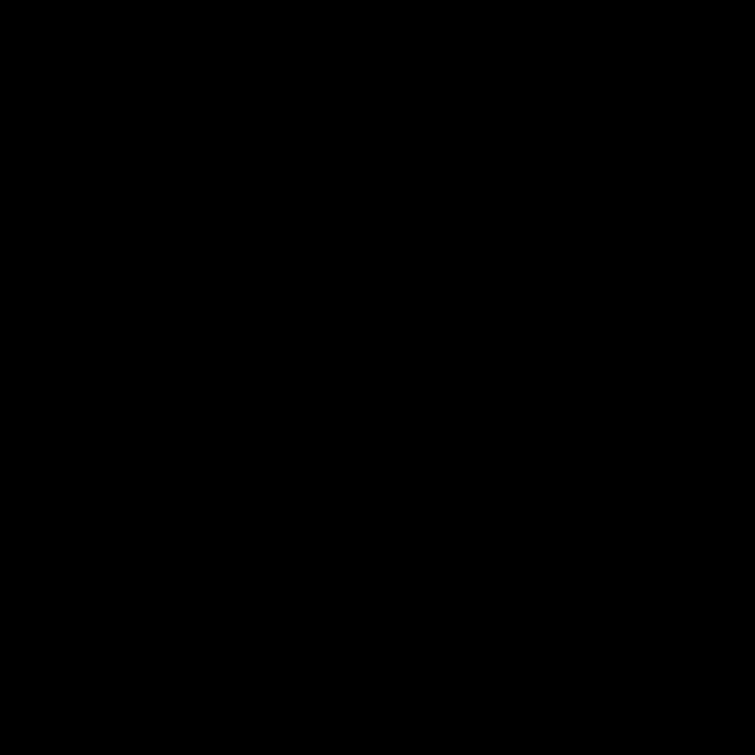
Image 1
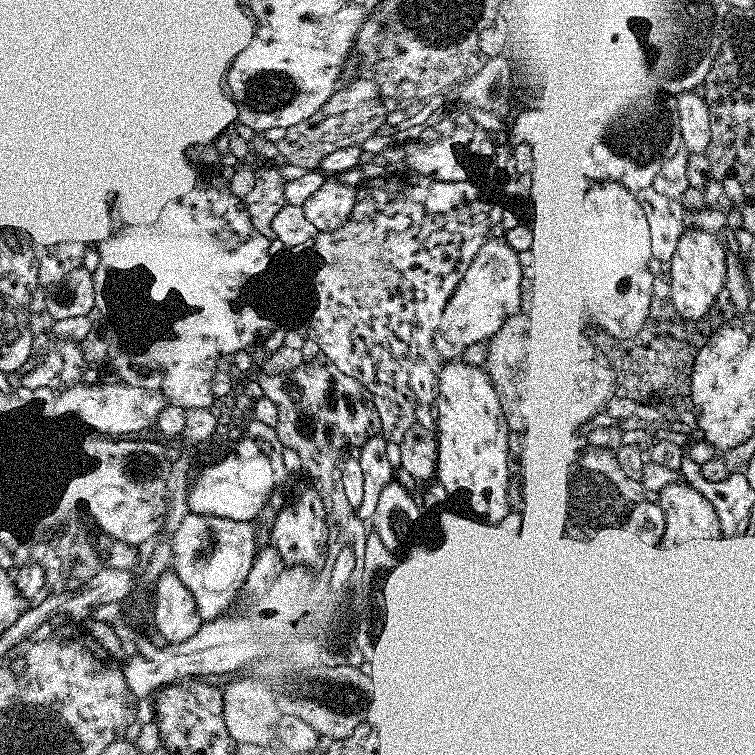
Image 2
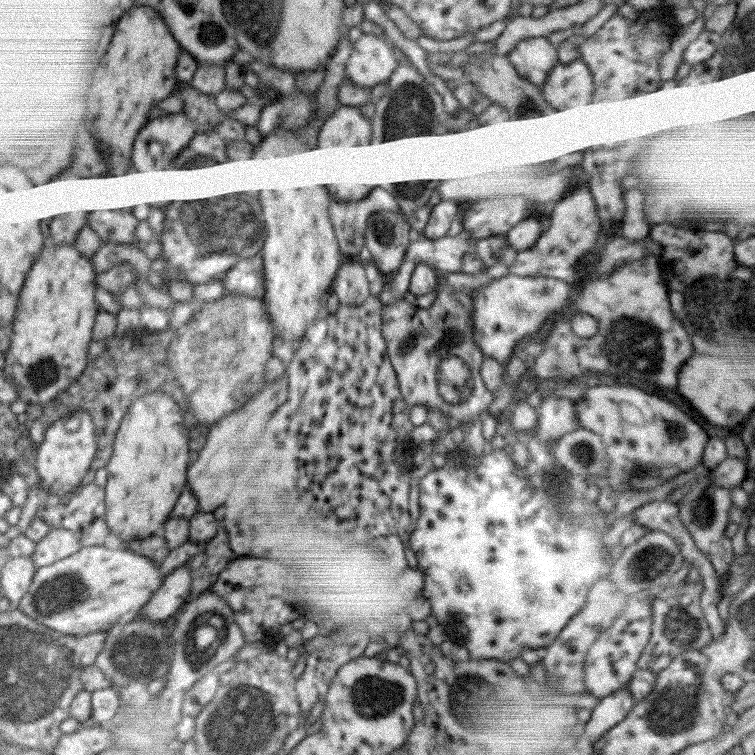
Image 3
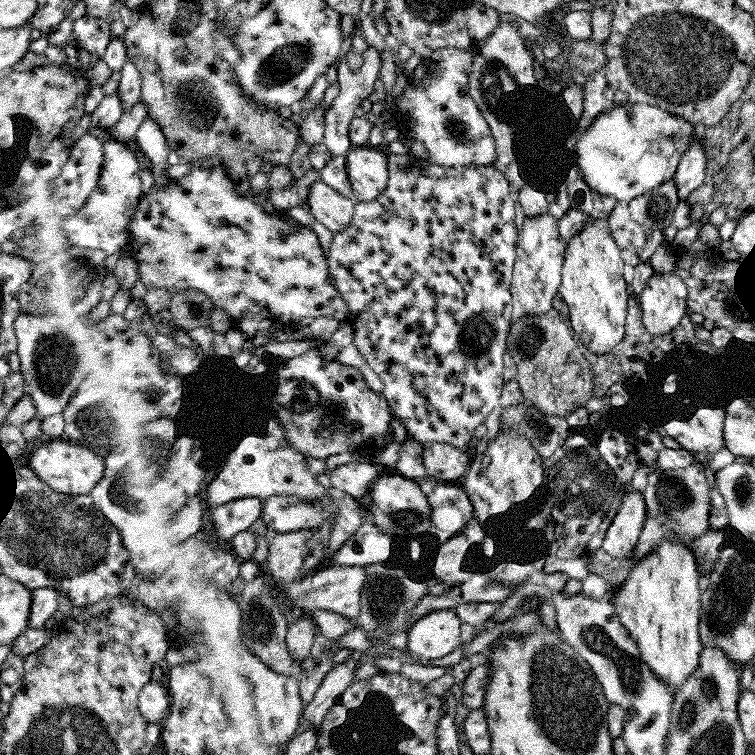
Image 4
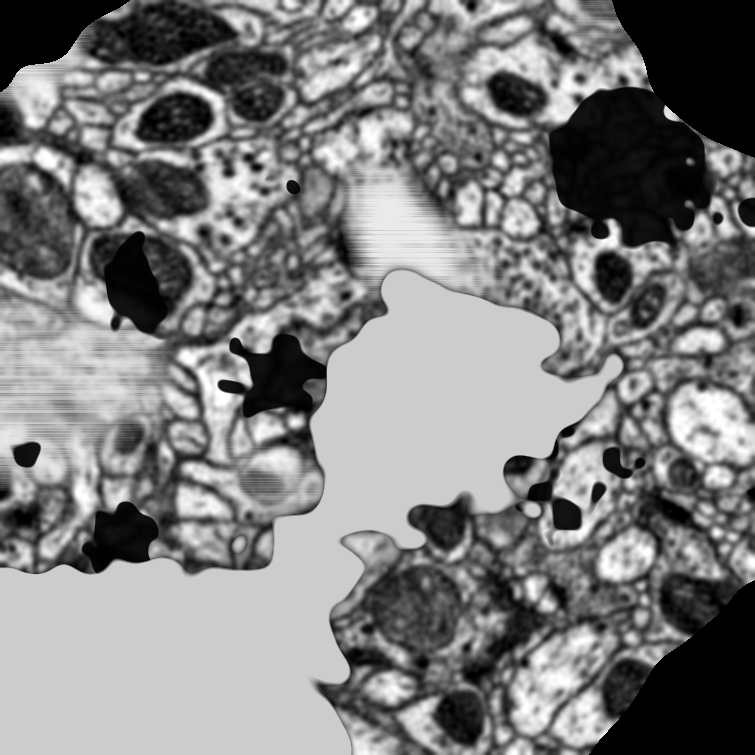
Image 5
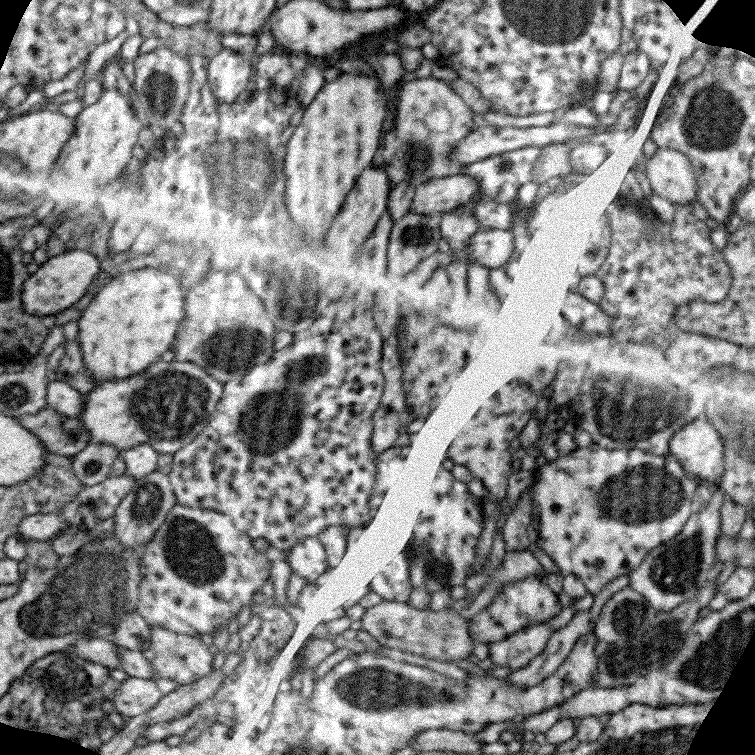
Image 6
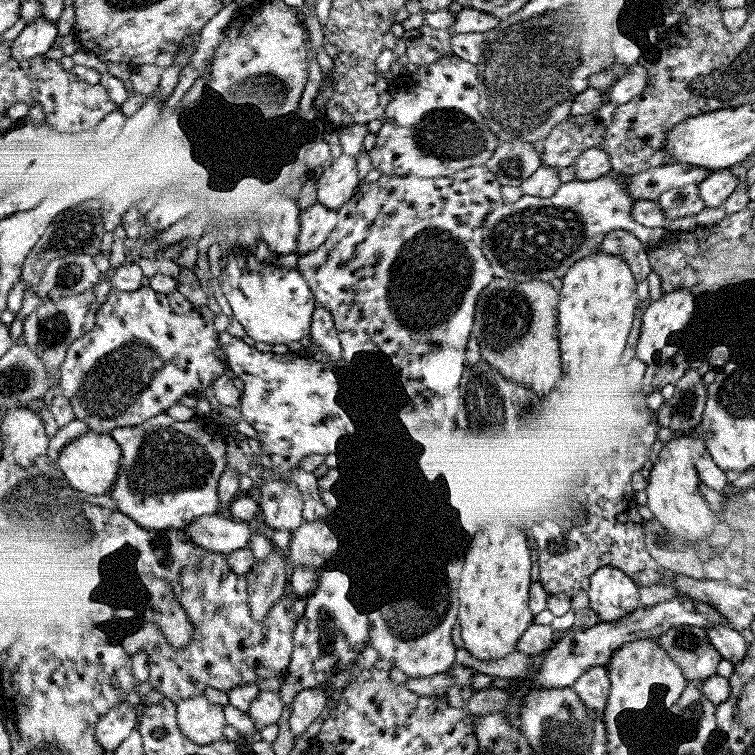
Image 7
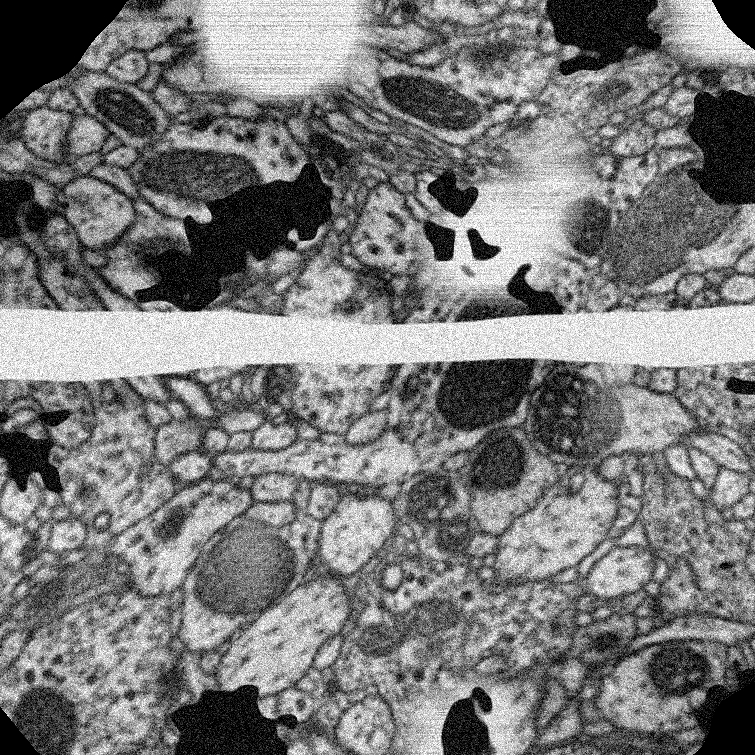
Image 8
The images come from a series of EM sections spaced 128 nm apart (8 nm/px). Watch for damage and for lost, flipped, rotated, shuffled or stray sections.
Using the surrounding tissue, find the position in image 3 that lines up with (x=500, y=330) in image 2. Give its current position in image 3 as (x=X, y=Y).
(x=231, y=396)

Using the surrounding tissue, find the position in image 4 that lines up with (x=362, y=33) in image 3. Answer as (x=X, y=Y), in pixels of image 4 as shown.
(x=448, y=662)

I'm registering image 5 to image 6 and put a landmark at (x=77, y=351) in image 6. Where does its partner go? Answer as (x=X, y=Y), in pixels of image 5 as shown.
(x=617, y=488)

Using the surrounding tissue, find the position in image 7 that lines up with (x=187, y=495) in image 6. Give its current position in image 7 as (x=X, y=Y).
(x=478, y=178)

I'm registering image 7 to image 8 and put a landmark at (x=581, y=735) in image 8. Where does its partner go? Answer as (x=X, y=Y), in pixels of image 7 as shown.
(x=727, y=485)

